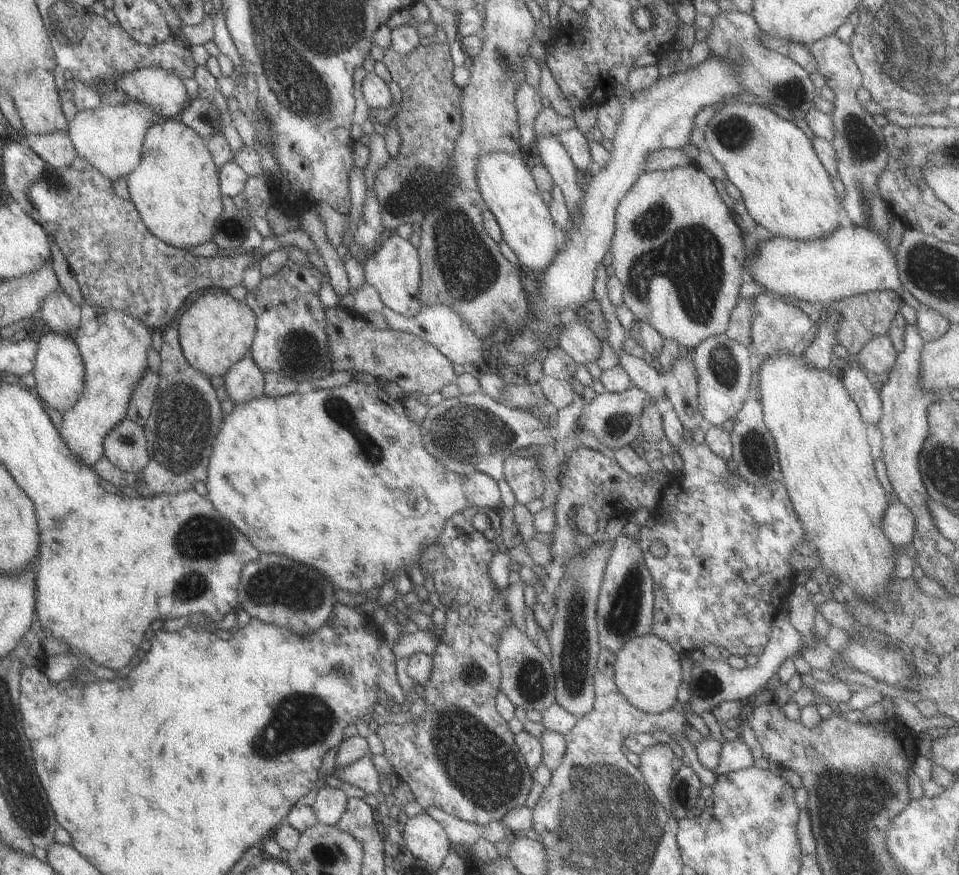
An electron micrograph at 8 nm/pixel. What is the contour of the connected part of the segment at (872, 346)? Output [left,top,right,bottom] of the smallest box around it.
[855,335,896,375]

